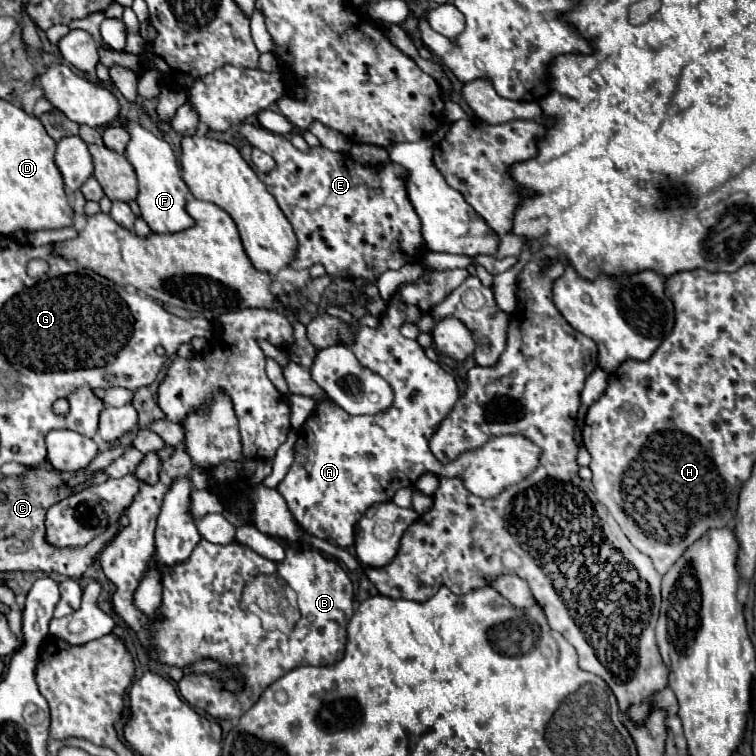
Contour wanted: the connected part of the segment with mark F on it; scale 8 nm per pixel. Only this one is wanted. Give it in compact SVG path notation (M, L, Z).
M129 123L127 131L131 135L131 141L125 149L125 157L135 167L137 181L139 181L139 197L137 205L141 209L141 217L151 227L153 233L179 233L195 225L195 221L189 217L185 203L189 197L189 187L181 179L181 169L177 165L177 159L163 139L143 129L139 123Z

